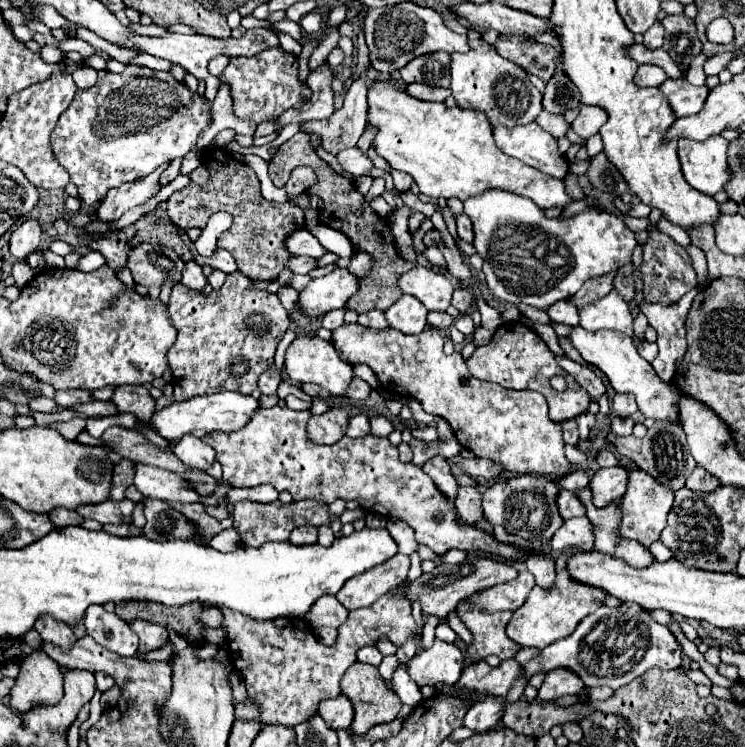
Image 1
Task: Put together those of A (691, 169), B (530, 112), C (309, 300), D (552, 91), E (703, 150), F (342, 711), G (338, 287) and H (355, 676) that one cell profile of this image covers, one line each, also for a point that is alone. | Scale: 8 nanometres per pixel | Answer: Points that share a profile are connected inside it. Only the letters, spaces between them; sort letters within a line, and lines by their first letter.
A E
B
C G
D
F
H

